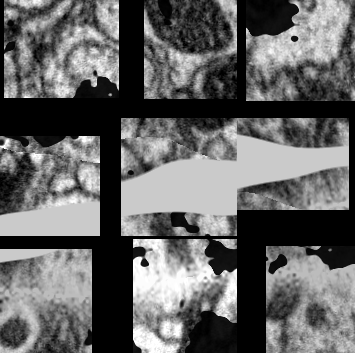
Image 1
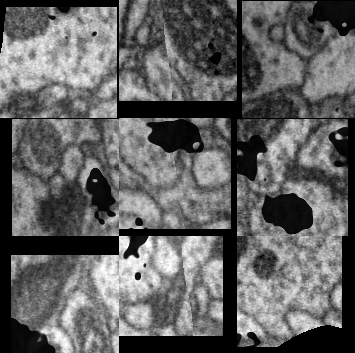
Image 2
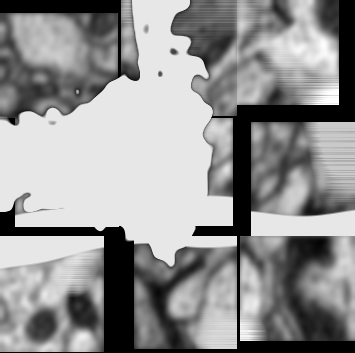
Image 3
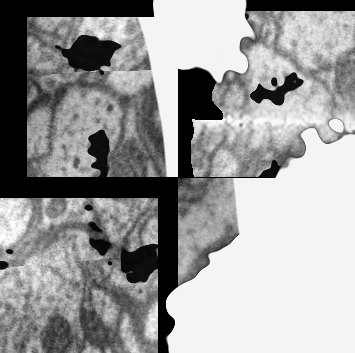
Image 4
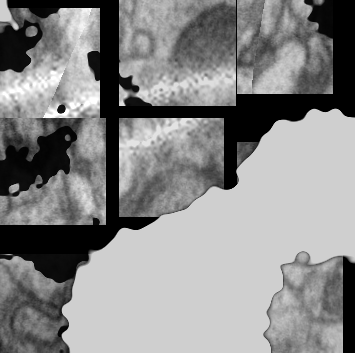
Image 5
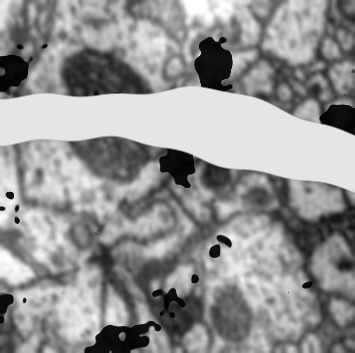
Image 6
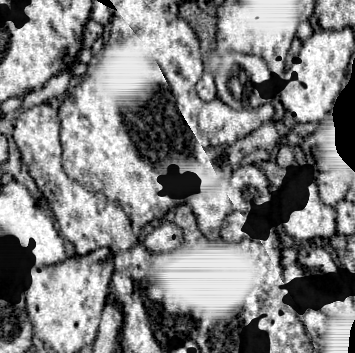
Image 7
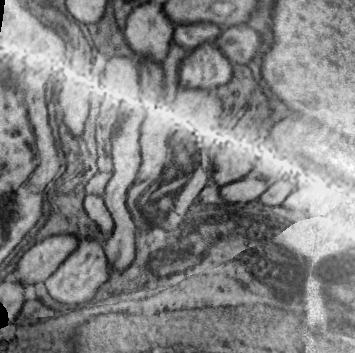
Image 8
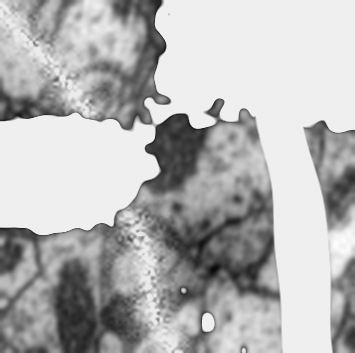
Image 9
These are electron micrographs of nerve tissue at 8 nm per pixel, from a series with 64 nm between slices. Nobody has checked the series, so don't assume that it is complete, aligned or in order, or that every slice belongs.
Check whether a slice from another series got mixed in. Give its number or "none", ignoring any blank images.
8

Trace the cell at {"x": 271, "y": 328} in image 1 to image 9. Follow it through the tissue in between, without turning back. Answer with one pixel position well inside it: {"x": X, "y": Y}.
{"x": 108, "y": 348}

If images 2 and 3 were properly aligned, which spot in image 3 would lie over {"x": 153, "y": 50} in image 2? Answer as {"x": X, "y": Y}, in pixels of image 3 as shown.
{"x": 243, "y": 5}

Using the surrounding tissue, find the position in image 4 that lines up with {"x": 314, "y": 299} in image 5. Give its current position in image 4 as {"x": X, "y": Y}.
{"x": 325, "y": 82}

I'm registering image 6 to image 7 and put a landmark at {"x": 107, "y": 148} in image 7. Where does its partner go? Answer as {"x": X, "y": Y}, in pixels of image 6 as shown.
{"x": 64, "y": 169}

